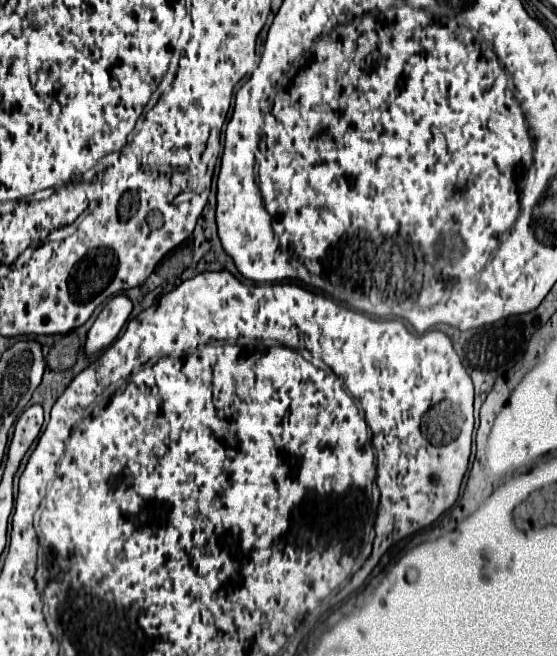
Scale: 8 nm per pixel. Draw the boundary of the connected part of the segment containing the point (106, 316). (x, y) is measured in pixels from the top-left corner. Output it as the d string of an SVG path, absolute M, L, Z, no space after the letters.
M126 294L114 296L98 314L86 338L86 354L100 352L104 346L110 346L120 334L132 312L132 300Z

